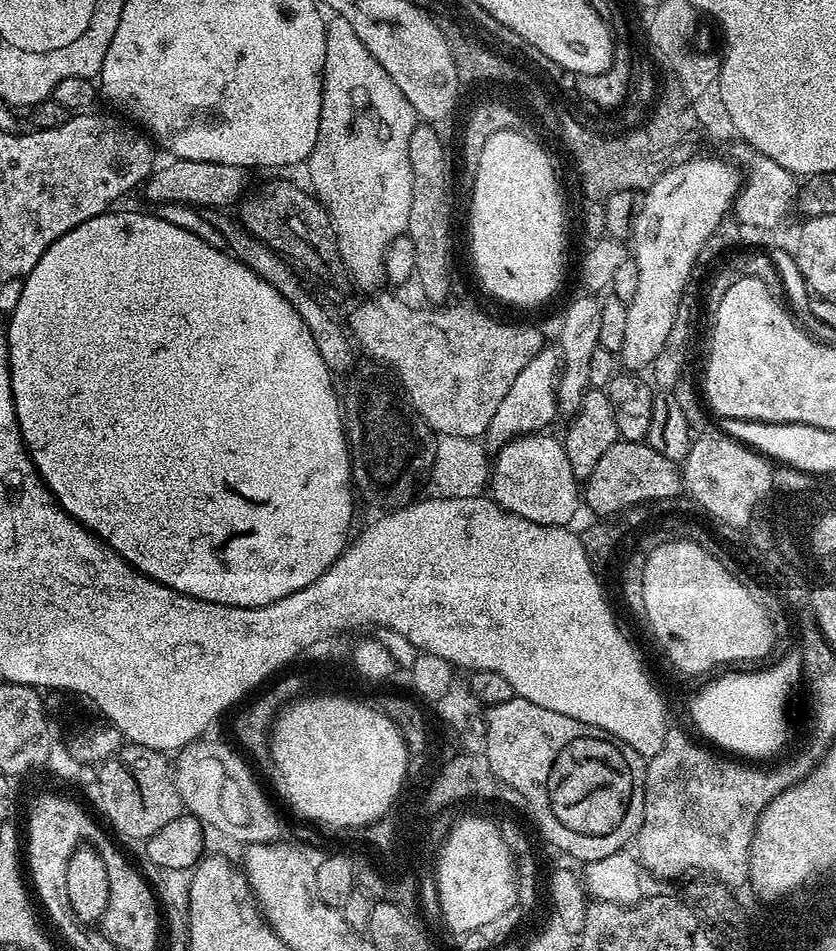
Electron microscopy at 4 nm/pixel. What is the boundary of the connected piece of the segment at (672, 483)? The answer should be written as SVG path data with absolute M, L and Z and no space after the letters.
M617 439L614 446L610 446L610 450L606 450L606 454L602 454L602 458L598 458L598 466L594 466L594 470L589 474L587 480L582 484L582 500L595 515L605 518L613 508L624 507L624 504L633 503L640 500L648 506L648 496L656 497L658 502L672 500L676 495L682 492L682 472L678 467L677 461L662 458L662 454L658 454L658 450L654 450L646 442L628 441Z

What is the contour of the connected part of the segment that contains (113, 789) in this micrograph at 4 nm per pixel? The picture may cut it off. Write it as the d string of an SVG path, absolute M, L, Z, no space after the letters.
M141 744L121 746L108 760L99 765L95 786L95 799L100 799L104 816L124 836L146 842L166 822L182 815L179 792L173 780L173 769L168 766L169 757Z

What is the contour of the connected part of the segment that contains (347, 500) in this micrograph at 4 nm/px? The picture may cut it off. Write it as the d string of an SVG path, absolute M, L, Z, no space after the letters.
M109 210L100 216L90 218L74 230L62 234L58 242L38 258L38 266L30 270L30 274L24 277L22 286L22 298L18 306L7 317L8 329L8 365L10 366L10 386L14 398L14 410L20 427L20 437L24 439L24 448L28 451L32 465L36 473L44 479L44 484L52 491L62 510L70 514L82 527L88 528L100 540L110 545L123 560L130 566L134 566L144 576L148 576L154 582L162 586L170 586L190 598L198 598L215 604L226 606L238 606L239 608L257 608L258 606L270 606L278 602L278 598L286 598L306 586L310 586L326 569L336 561L344 552L349 543L348 531L352 528L352 492L354 496L354 484L352 481L352 461L348 450L348 437L342 415L342 400L332 389L334 373L327 368L326 362L314 344L305 322L298 316L290 302L286 300L274 288L270 282L259 277L254 270L248 268L243 262L229 254L224 248L210 246L210 242L202 242L198 234L190 234L190 230L182 230L182 226L173 226L166 222L159 214L152 216L148 212L116 212Z

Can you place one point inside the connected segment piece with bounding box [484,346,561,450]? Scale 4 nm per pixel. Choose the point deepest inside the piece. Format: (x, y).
(530, 405)

